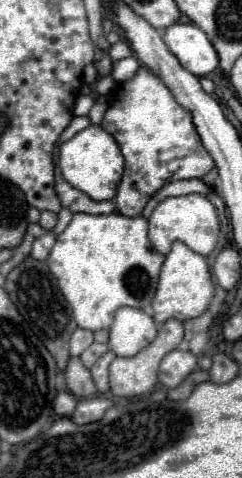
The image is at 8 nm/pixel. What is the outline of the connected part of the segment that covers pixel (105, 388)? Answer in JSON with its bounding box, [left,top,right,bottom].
[91,350,115,394]

